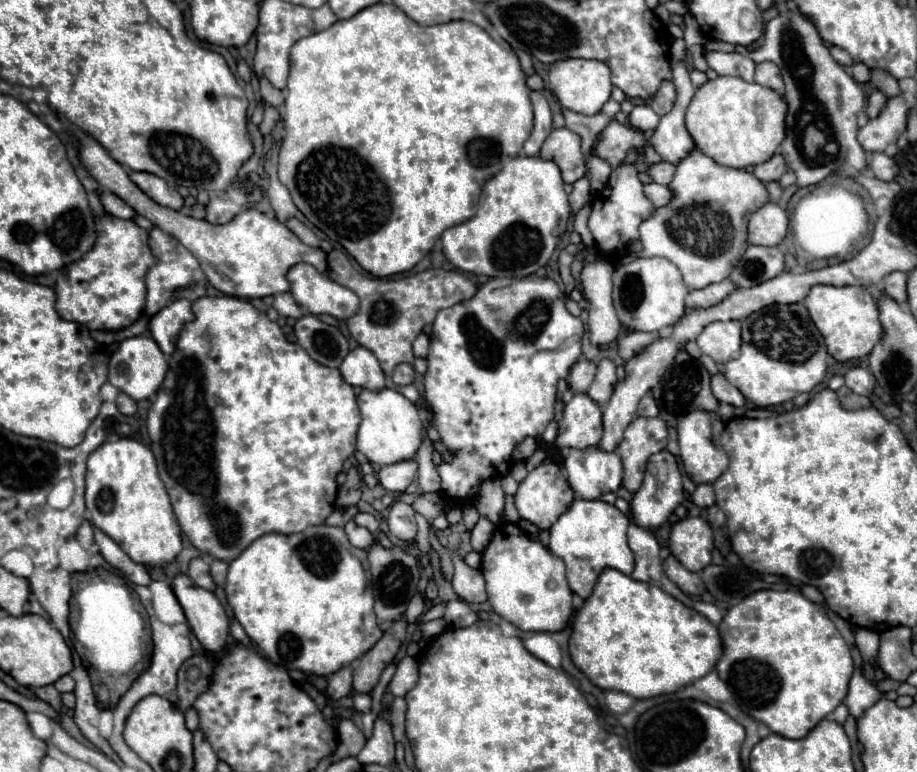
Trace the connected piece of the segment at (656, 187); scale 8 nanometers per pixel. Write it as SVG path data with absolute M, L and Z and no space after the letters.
M655 182L645 184L643 192L645 192L645 196L651 200L651 204L653 204L655 208L665 206L665 204L671 200L671 196L673 196L667 186L661 186L661 184L655 184Z

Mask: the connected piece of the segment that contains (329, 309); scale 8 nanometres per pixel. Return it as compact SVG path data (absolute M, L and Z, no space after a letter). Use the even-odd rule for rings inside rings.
M299 262L299 264L291 266L287 272L287 280L291 282L291 294L297 300L297 304L307 306L311 310L311 314L331 314L337 320L345 320L357 312L359 298L349 288L345 288L345 286L333 282L331 278L323 276L321 272L317 272L317 268L313 268L311 264Z

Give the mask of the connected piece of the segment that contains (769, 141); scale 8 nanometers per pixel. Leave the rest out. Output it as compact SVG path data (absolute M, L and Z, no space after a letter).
M717 76L697 88L685 126L695 146L717 164L729 168L747 168L769 160L785 140L785 100L771 88L757 82L745 82L735 76Z

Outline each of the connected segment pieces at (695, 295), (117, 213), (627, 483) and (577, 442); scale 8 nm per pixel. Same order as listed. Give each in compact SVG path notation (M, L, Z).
M721 280L717 284L709 284L701 290L691 290L687 294L687 308L709 308L709 306L715 306L719 304L731 290L735 290L733 282L731 280Z
M101 192L101 204L103 204L103 208L105 208L111 216L115 216L115 218L131 220L131 218L137 216L131 206L127 206L119 196L115 196L115 194L111 194L111 192Z
M635 418L627 428L623 442L615 448L625 474L623 486L629 492L637 492L643 484L643 470L651 454L661 452L667 446L667 426L661 418Z
M575 394L569 404L565 404L563 418L559 420L559 436L555 444L559 448L589 448L597 446L603 436L601 406L589 400L587 394Z

